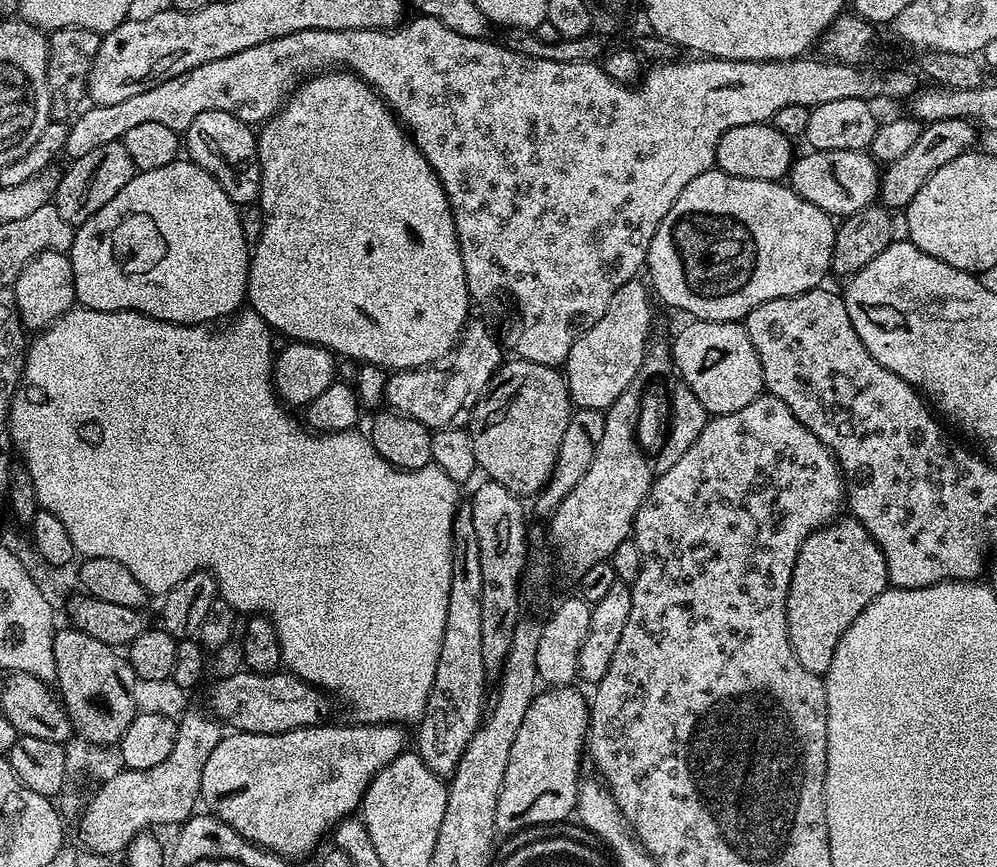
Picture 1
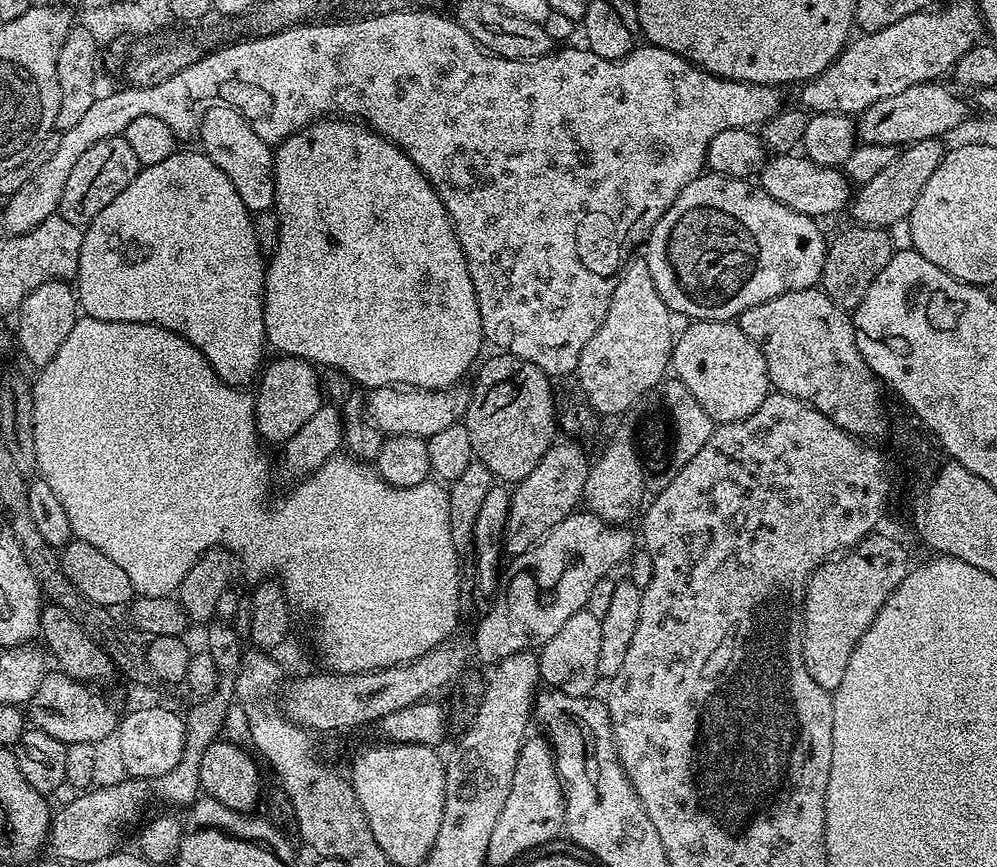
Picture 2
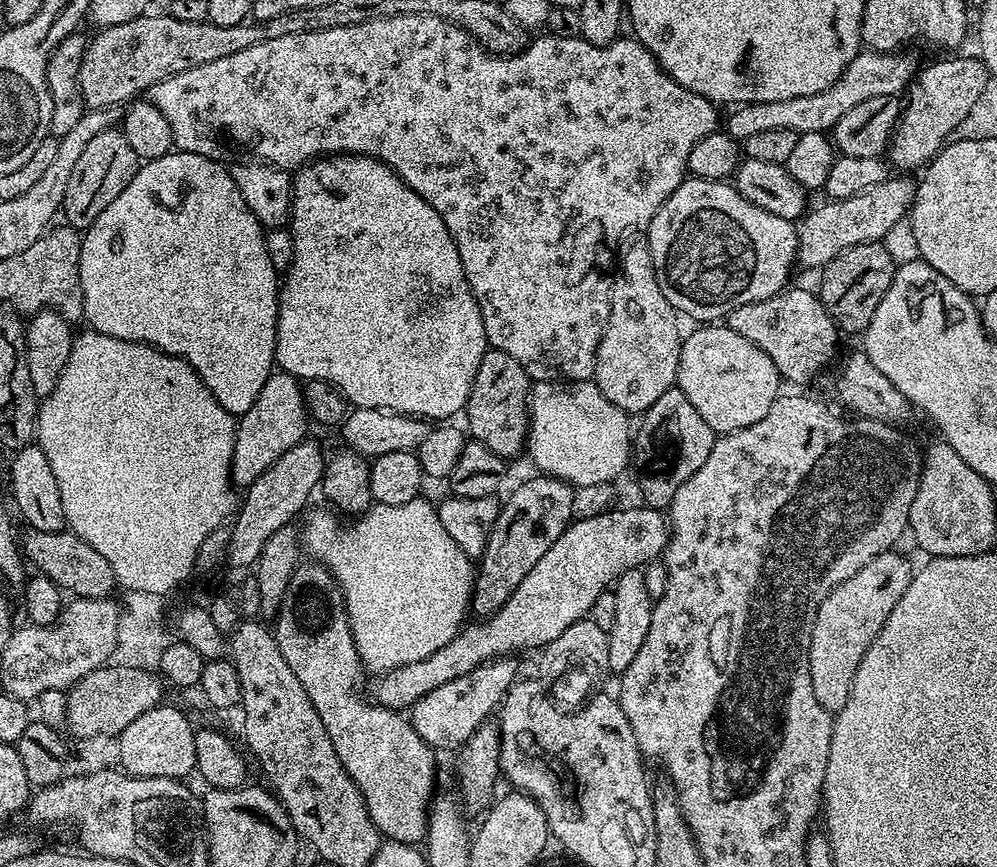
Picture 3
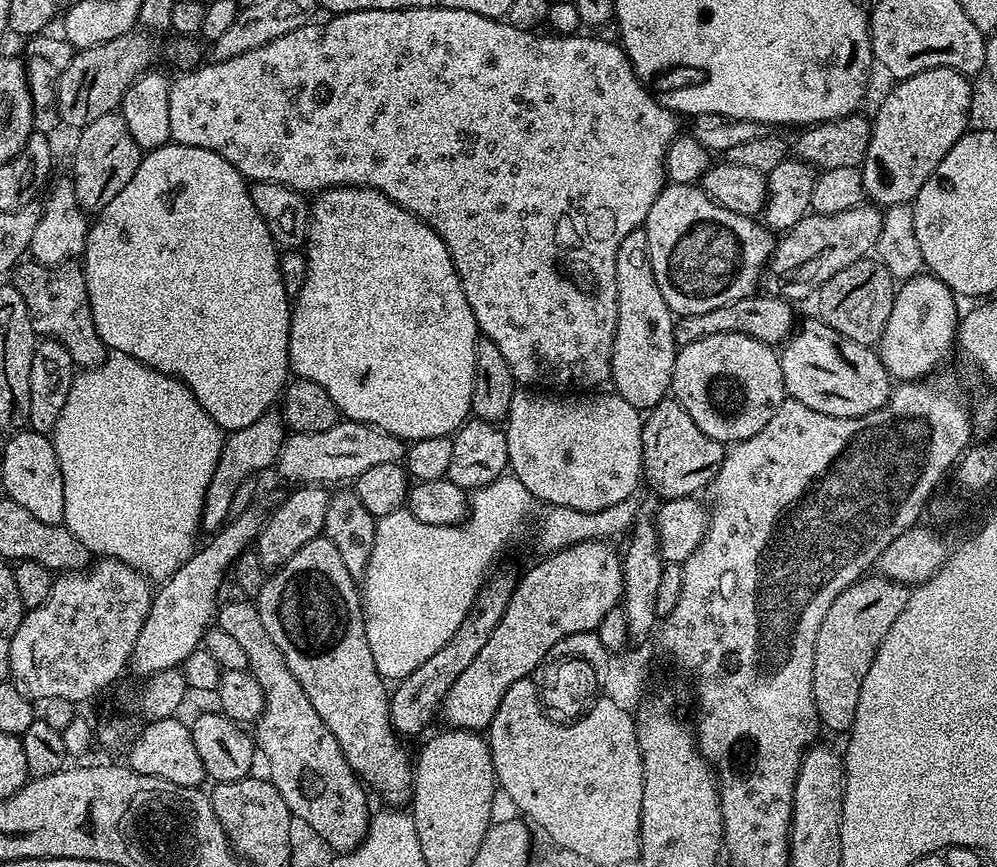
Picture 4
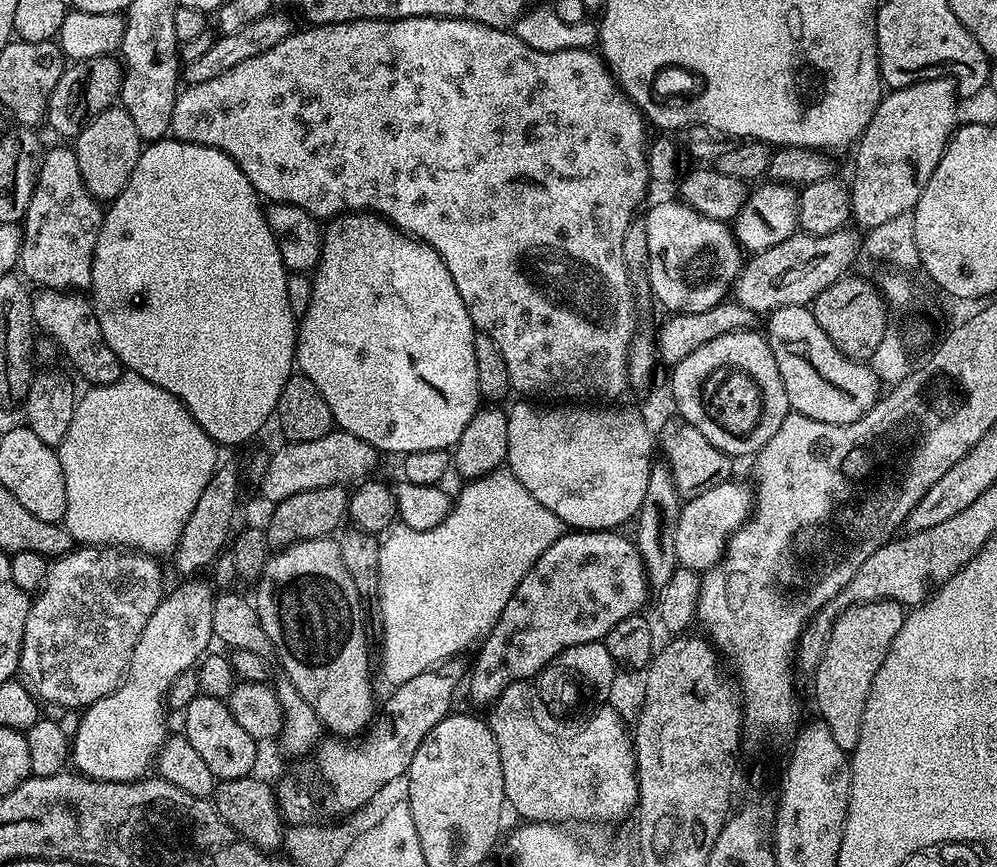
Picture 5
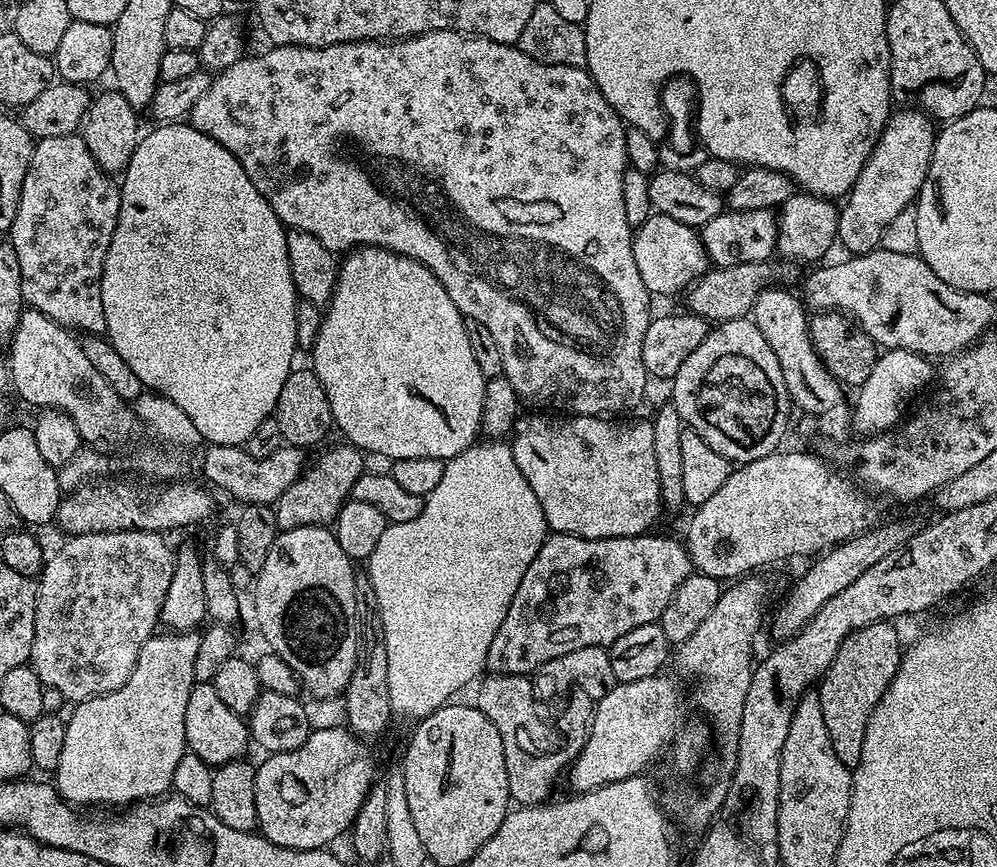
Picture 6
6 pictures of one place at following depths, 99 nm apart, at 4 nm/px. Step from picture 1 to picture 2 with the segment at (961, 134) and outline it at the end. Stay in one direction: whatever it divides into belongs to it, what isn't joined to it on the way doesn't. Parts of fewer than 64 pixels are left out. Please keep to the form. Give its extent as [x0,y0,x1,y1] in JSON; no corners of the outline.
[850,139,945,230]

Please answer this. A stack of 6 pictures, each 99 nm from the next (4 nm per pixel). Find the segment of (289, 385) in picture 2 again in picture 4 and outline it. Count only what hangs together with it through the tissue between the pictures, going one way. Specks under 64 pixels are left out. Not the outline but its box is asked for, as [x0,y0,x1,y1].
[200,410,286,533]

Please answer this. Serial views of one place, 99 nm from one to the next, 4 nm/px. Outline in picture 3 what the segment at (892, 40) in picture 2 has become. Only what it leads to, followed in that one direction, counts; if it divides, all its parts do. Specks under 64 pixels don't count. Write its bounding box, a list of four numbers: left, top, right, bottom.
[725,50,916,140]

